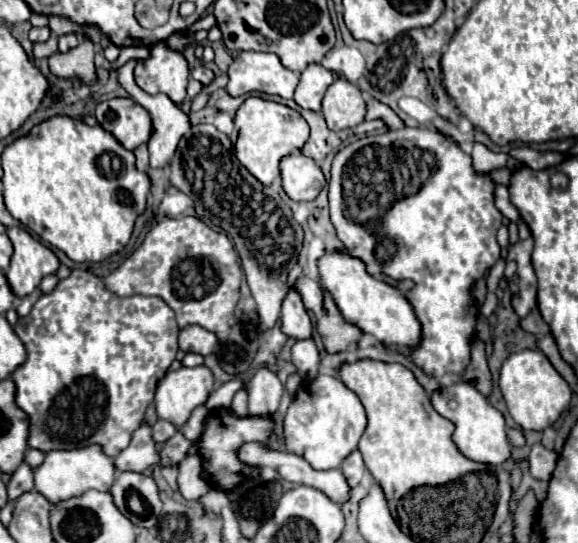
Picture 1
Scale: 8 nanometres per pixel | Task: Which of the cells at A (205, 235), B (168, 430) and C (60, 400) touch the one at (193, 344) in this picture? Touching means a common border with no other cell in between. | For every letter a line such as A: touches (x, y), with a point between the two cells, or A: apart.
A: touches (202, 327)
B: apart
C: touches (178, 338)

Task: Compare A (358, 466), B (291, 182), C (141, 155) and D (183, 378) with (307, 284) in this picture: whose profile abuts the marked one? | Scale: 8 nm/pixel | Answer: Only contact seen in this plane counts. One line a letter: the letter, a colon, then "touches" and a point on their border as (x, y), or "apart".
A: apart
B: apart
C: apart
D: apart

